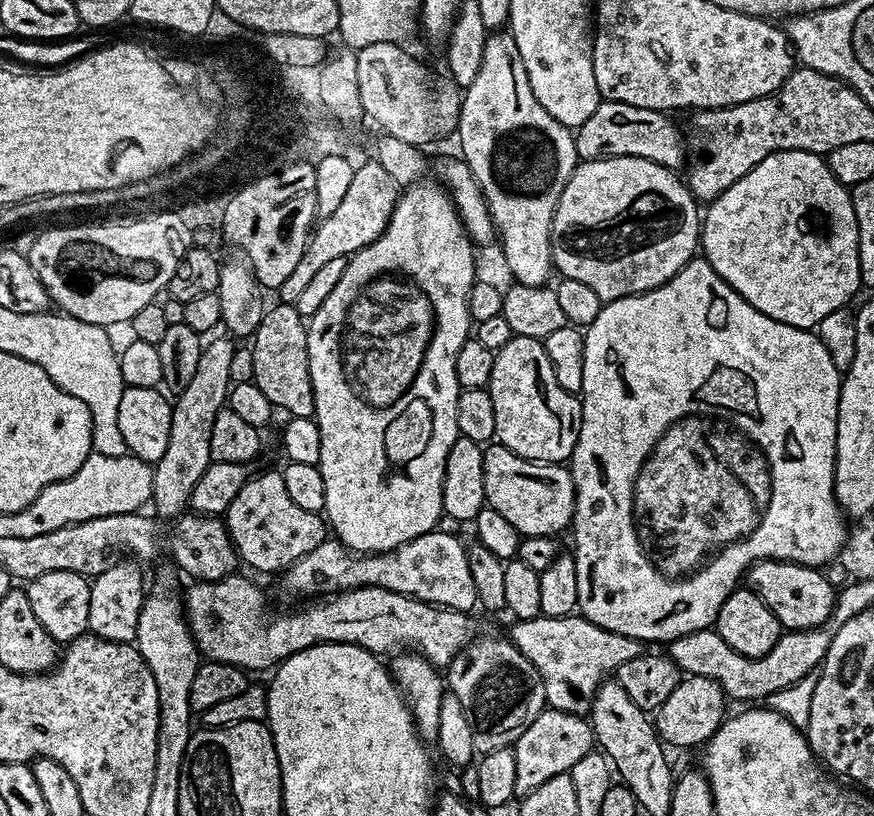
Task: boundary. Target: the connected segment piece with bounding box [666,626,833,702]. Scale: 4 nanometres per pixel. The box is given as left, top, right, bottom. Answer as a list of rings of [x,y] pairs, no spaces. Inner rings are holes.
[[[828,626],[802,630],[801,632],[785,631],[779,642],[771,648],[764,656],[743,656],[738,654],[727,644],[715,630],[705,630],[703,632],[691,632],[685,636],[679,636],[677,640],[671,641],[667,645],[667,655],[680,667],[681,673],[688,676],[701,676],[710,678],[722,686],[725,697],[732,700],[752,700],[748,702],[760,702],[775,691],[790,687],[798,683],[800,679],[815,673],[824,663],[824,655],[828,653],[828,647],[832,641],[833,629]]]

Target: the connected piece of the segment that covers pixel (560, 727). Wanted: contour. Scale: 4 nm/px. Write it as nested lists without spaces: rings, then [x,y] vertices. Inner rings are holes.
[[[545,707],[538,718],[534,718],[530,726],[526,726],[526,734],[522,734],[522,738],[518,738],[514,746],[519,787],[524,790],[536,788],[558,774],[571,773],[574,762],[593,751],[593,748],[592,725],[585,717]]]

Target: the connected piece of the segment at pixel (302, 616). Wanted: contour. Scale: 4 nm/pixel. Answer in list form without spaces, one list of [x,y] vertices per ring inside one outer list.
[[[240,575],[193,583],[188,596],[186,592],[186,619],[196,647],[208,660],[233,664],[252,674],[263,668],[275,669],[287,656],[313,648],[315,644],[356,644],[377,654],[384,654],[387,648],[413,644],[419,655],[425,656],[438,670],[444,670],[478,636],[469,613],[427,604],[404,592],[391,592],[385,588],[337,592],[319,602],[309,603],[312,604],[309,608],[300,608],[289,616],[264,621],[263,590]]]

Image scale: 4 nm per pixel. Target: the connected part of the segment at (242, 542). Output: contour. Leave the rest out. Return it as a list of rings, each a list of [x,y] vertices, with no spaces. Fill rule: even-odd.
[[[279,471],[264,472],[261,476],[253,475],[245,482],[242,490],[234,494],[234,502],[230,502],[226,513],[226,523],[228,537],[232,539],[232,544],[236,547],[237,557],[260,572],[283,573],[294,561],[302,559],[326,539],[325,521],[317,513],[302,510],[302,506],[296,505],[290,498],[290,493],[286,490],[286,482]]]

